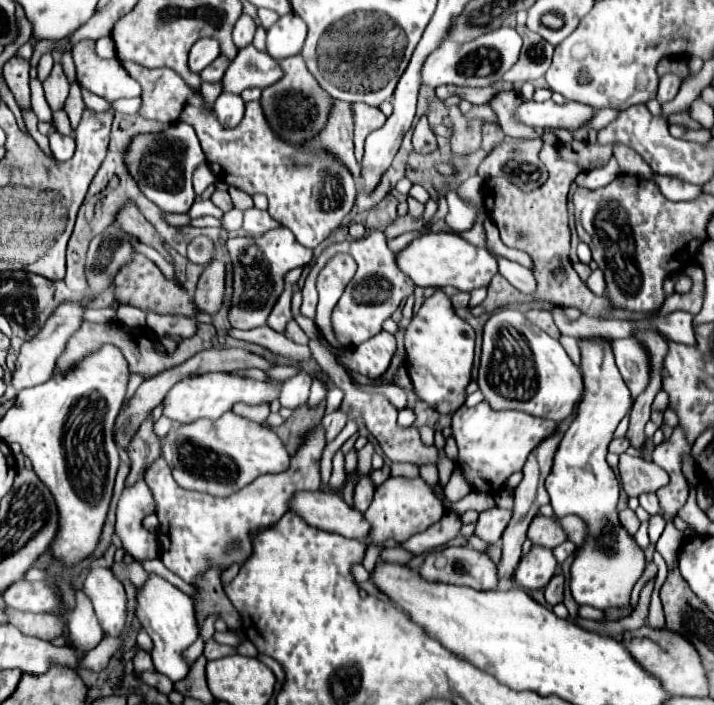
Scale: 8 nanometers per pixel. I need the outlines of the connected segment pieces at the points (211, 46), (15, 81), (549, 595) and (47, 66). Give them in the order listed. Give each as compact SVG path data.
M200 39L194 43L194 47L190 49L190 59L188 59L188 67L192 73L200 73L204 67L208 67L216 57L220 55L220 47L218 41L214 39Z
M12 57L6 61L2 73L4 79L10 87L10 91L16 95L16 101L20 107L28 109L30 107L30 87L28 87L28 71L30 71L30 61L22 57Z
M556 573L546 585L546 601L548 605L558 605L564 599L564 575Z
M50 53L42 55L42 59L40 59L40 63L38 63L38 79L40 79L40 81L44 81L44 79L50 75L50 71L52 71L52 65L54 65L54 59L52 59L52 55L50 55Z

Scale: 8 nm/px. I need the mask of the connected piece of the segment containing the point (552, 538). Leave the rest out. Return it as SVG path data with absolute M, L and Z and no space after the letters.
M534 517L530 529L528 529L528 539L534 545L546 545L546 547L556 547L560 543L564 543L568 537L566 533L562 533L562 525L556 517Z

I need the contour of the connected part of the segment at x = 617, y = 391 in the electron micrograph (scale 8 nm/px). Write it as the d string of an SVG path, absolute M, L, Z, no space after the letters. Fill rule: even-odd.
M588 337L578 339L578 345L582 353L580 371L584 377L584 399L578 407L576 419L570 423L558 445L552 471L546 477L546 491L556 517L578 515L588 525L588 537L570 569L570 589L576 603L592 605L596 609L624 607L630 601L634 583L644 571L644 553L618 523L616 505L620 485L606 463L606 453L618 423L632 409L632 397L614 363L612 339Z

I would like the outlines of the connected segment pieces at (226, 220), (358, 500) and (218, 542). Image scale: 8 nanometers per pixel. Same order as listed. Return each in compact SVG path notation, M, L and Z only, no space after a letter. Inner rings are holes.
M232 209L232 211L224 213L222 223L224 223L224 229L240 229L242 227L242 211Z
M366 475L366 477L362 477L362 479L358 481L356 491L354 491L354 507L356 507L358 511L364 513L364 511L370 507L372 497L374 497L374 489L376 489L376 487L374 487L370 475Z
M316 425L314 429L310 429L304 437L300 447L296 449L296 453L290 457L290 467L282 473L276 475L262 475L256 481L252 481L250 485L246 485L244 489L240 489L238 493L230 495L230 497L214 497L214 495L206 495L206 493L198 493L198 491L188 491L188 489L180 489L170 473L170 467L166 465L166 461L162 461L162 457L146 471L146 483L154 493L156 499L156 515L160 519L160 527L158 527L158 543L160 543L160 559L162 563L176 573L178 577L182 577L186 583L196 581L198 575L202 575L210 565L218 565L218 567L230 567L230 563L244 563L250 553L252 553L252 531L260 529L260 527L268 527L272 523L276 523L286 511L288 511L288 503L290 497L296 491L314 491L320 489L320 459L322 459L322 451L326 445L326 431L320 425Z

